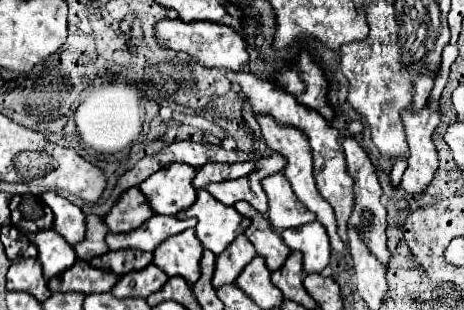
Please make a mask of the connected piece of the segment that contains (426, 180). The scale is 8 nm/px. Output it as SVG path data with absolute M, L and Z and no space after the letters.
M428 104L422 110L404 108L402 122L410 154L408 154L408 168L402 176L400 186L406 192L414 194L422 192L430 184L438 168L438 154L432 142L432 134L440 122L440 112L430 110Z

